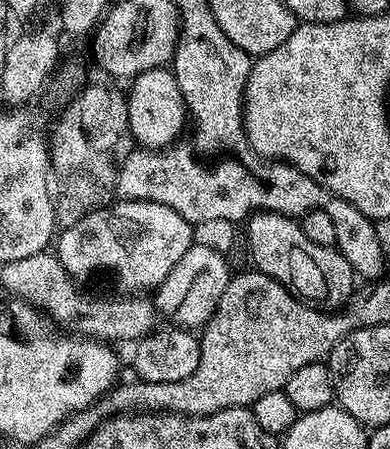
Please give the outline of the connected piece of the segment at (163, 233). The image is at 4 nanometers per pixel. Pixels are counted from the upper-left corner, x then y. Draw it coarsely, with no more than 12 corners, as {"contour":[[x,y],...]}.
{"contour":[[113,201],[54,239],[73,280],[155,291],[194,244],[174,208]]}

